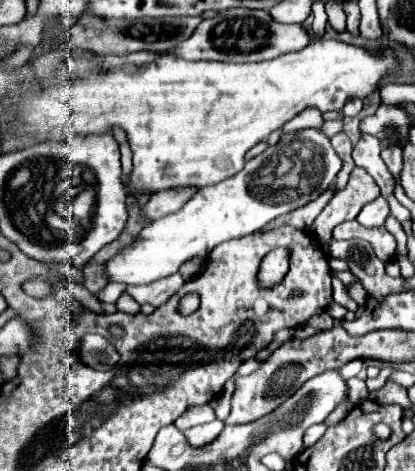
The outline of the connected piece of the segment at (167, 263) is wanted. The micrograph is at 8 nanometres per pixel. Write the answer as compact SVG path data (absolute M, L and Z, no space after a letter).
M321 130L283 134L275 146L269 146L263 154L249 160L235 178L227 178L227 182L217 182L215 186L203 186L179 212L145 226L131 246L107 262L109 282L125 282L131 286L151 284L153 280L169 276L185 260L193 256L205 258L219 242L257 232L273 218L315 200L329 188L339 170L341 158Z

